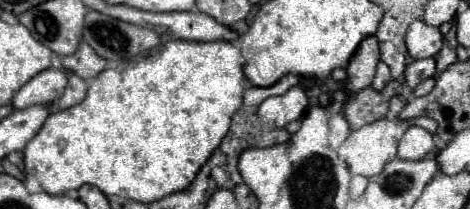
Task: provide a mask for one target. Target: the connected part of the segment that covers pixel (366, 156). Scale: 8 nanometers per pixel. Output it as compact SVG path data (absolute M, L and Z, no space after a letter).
M385 116L385 118L375 120L373 124L367 124L367 126L363 126L363 128L359 128L359 130L351 132L349 138L339 146L337 154L347 162L349 170L351 170L353 174L375 176L375 174L379 174L379 172L385 168L387 162L391 162L391 160L397 156L397 144L399 144L403 132L405 132L409 126L423 126L423 128L429 130L429 132L435 132L435 130L437 130L437 122L431 120L431 118L425 118L425 116L421 116L421 118L411 118L411 120L399 120L399 118L395 118L395 116Z

